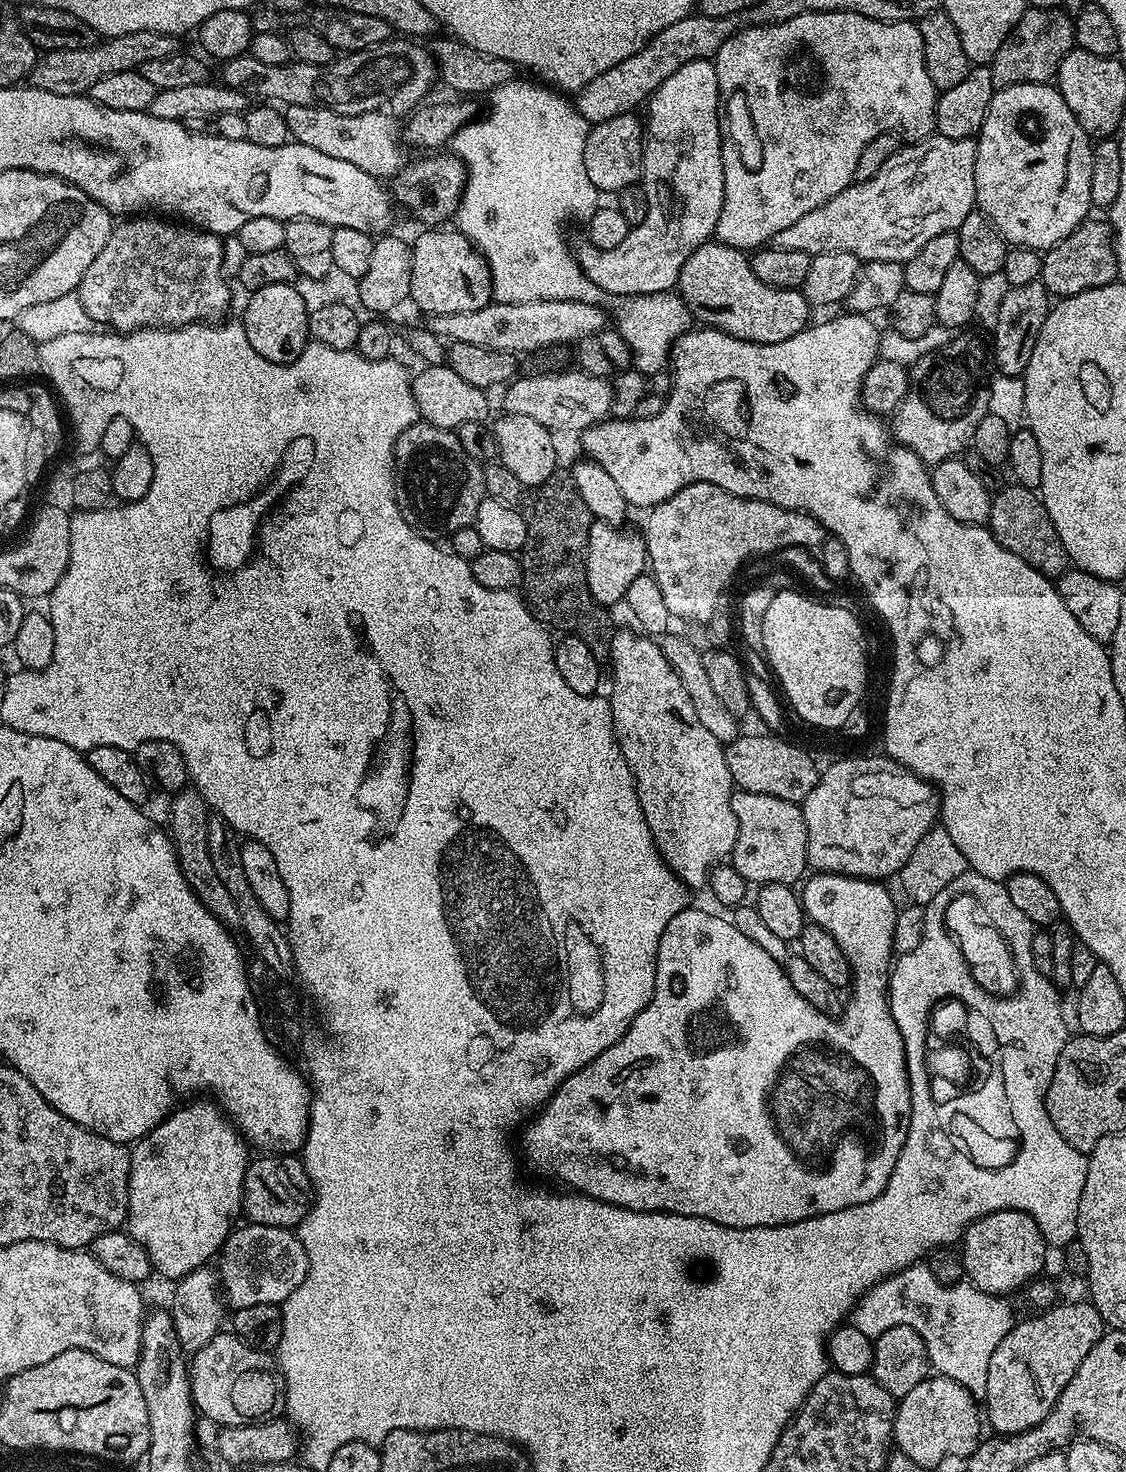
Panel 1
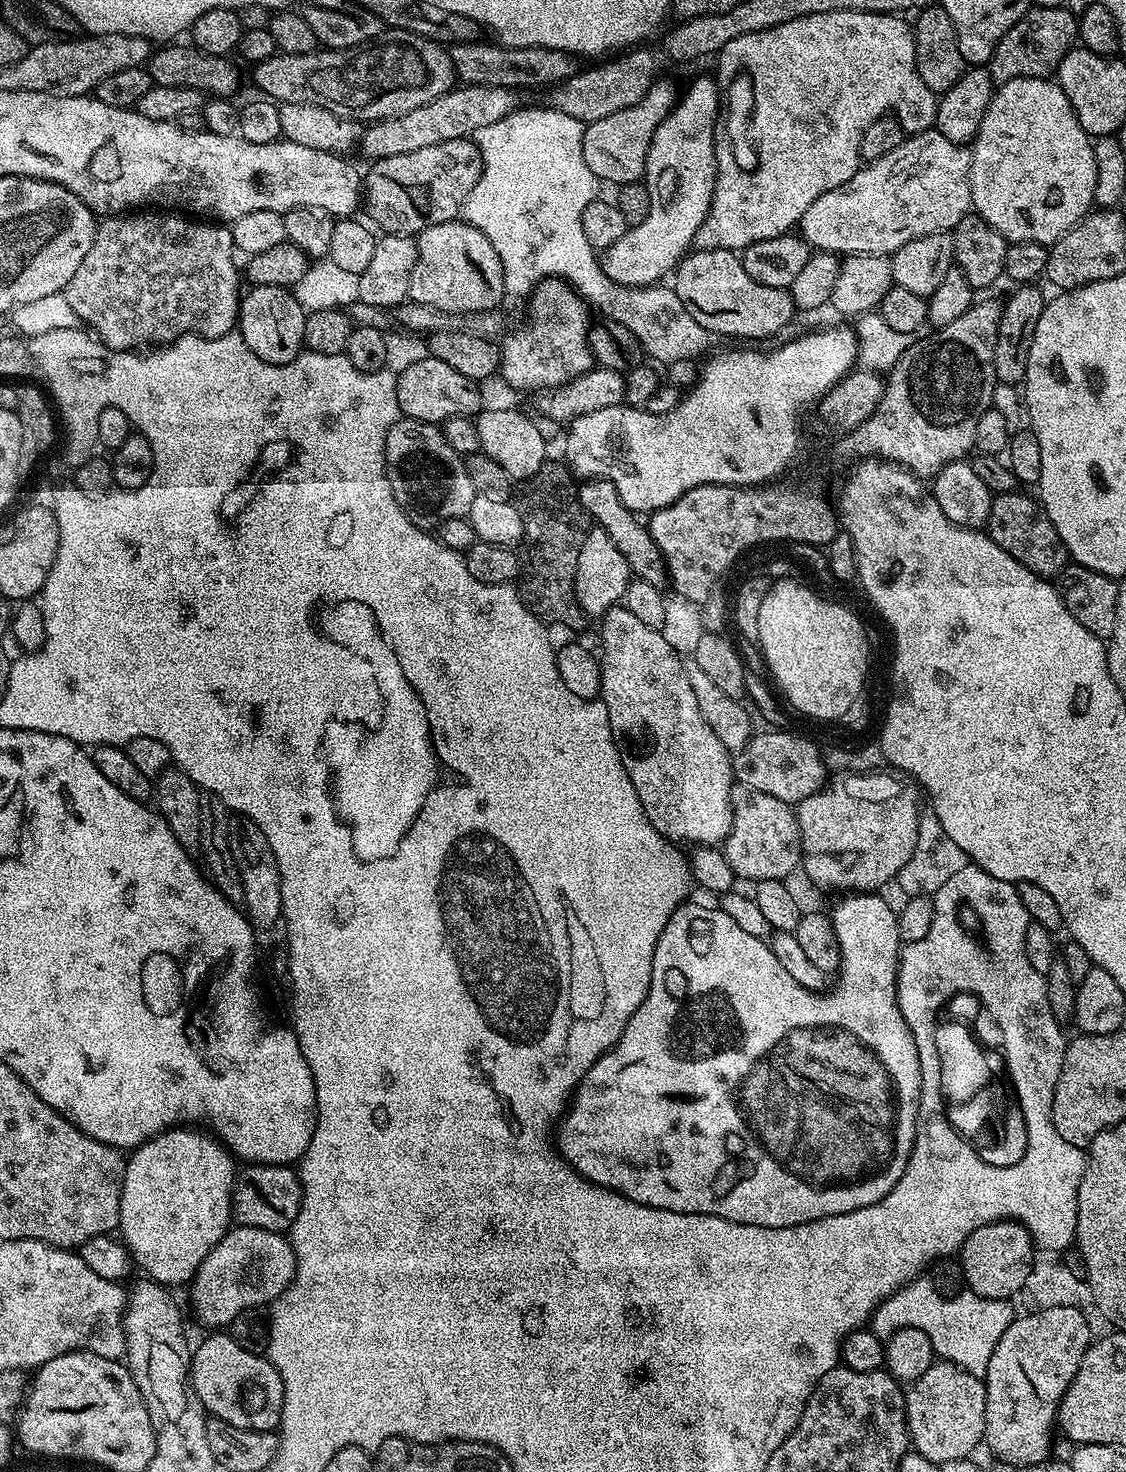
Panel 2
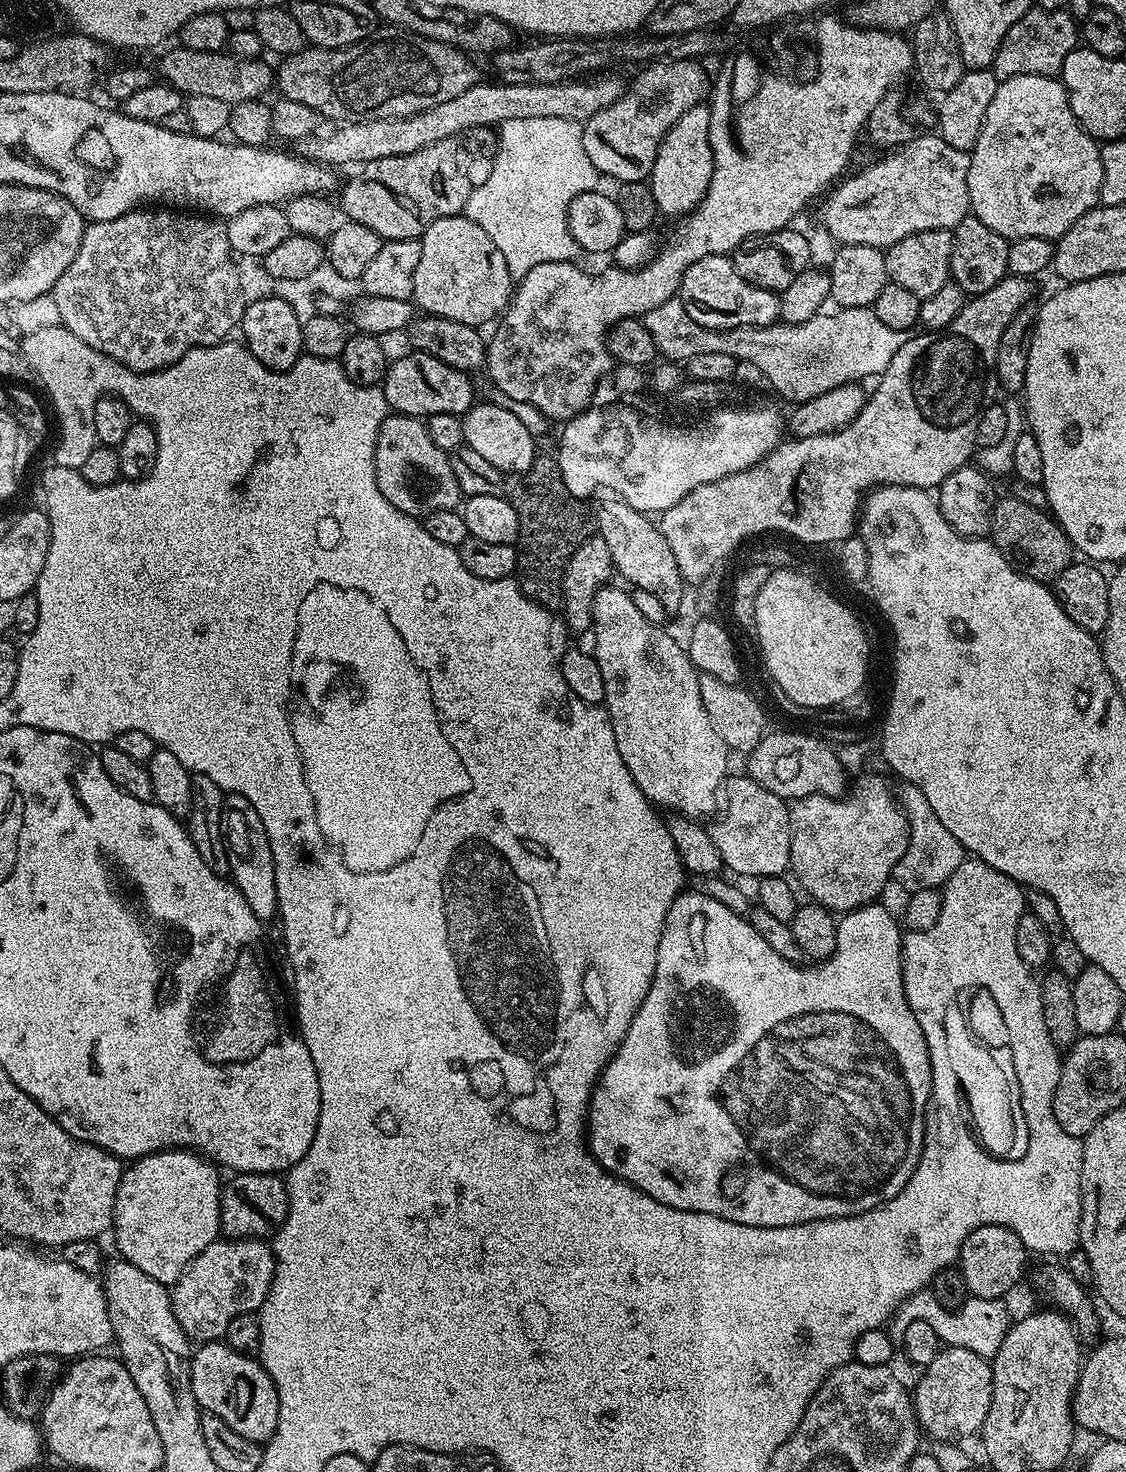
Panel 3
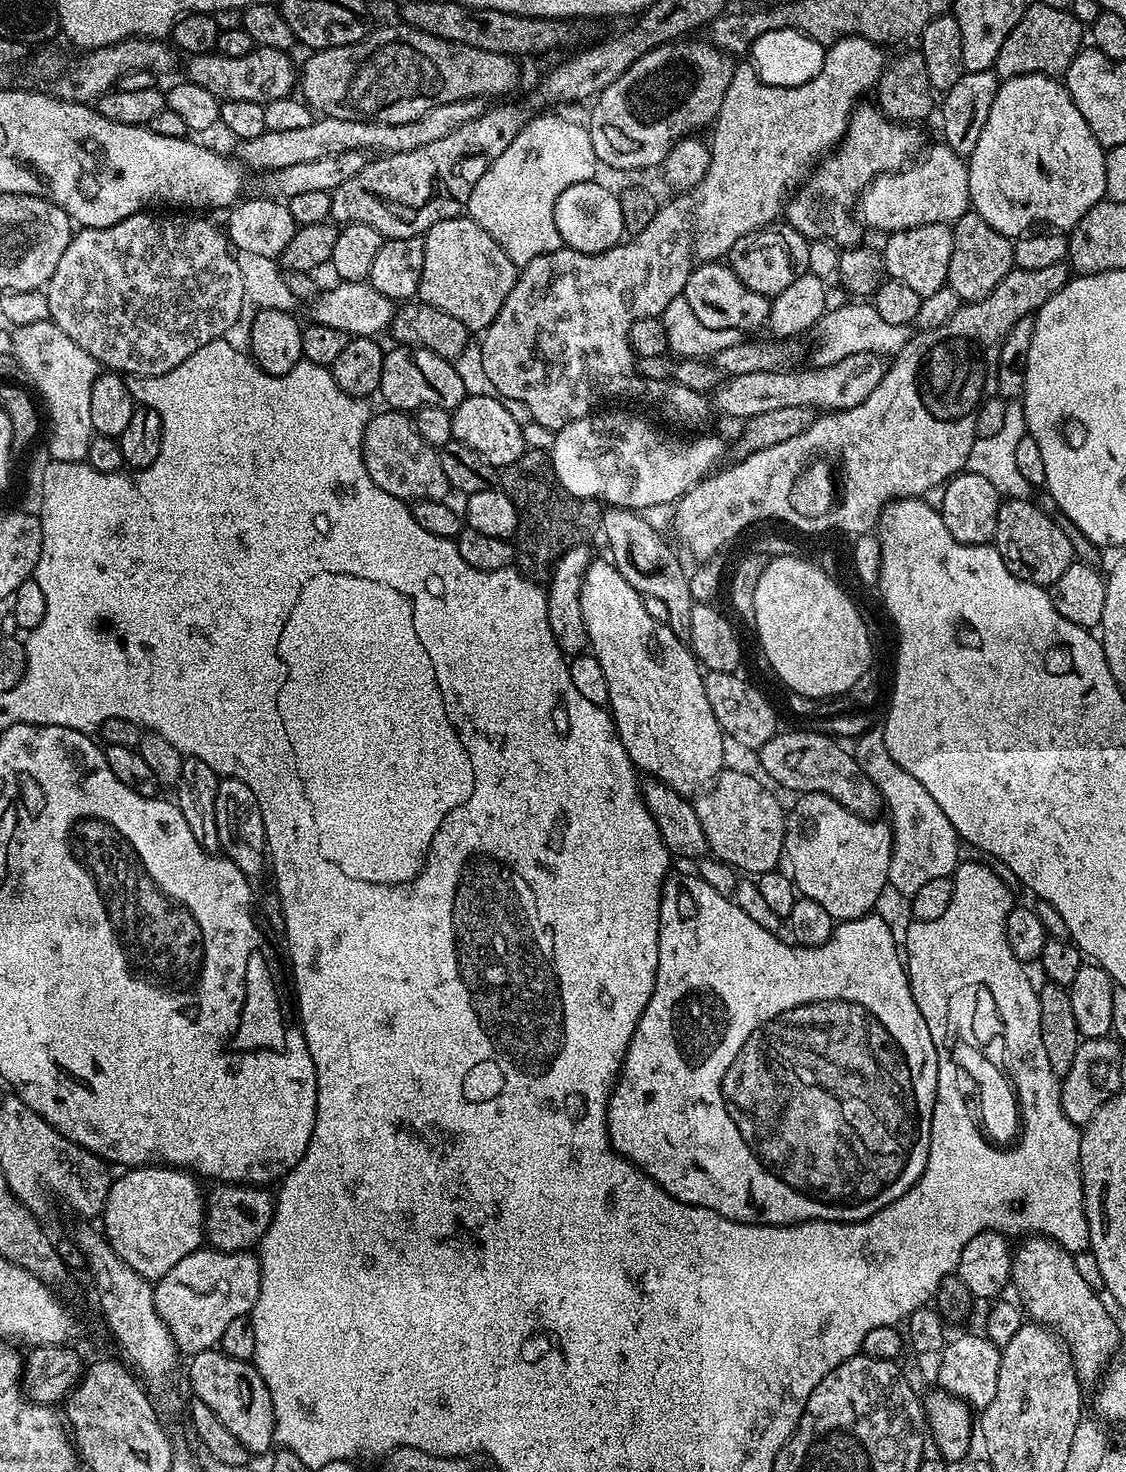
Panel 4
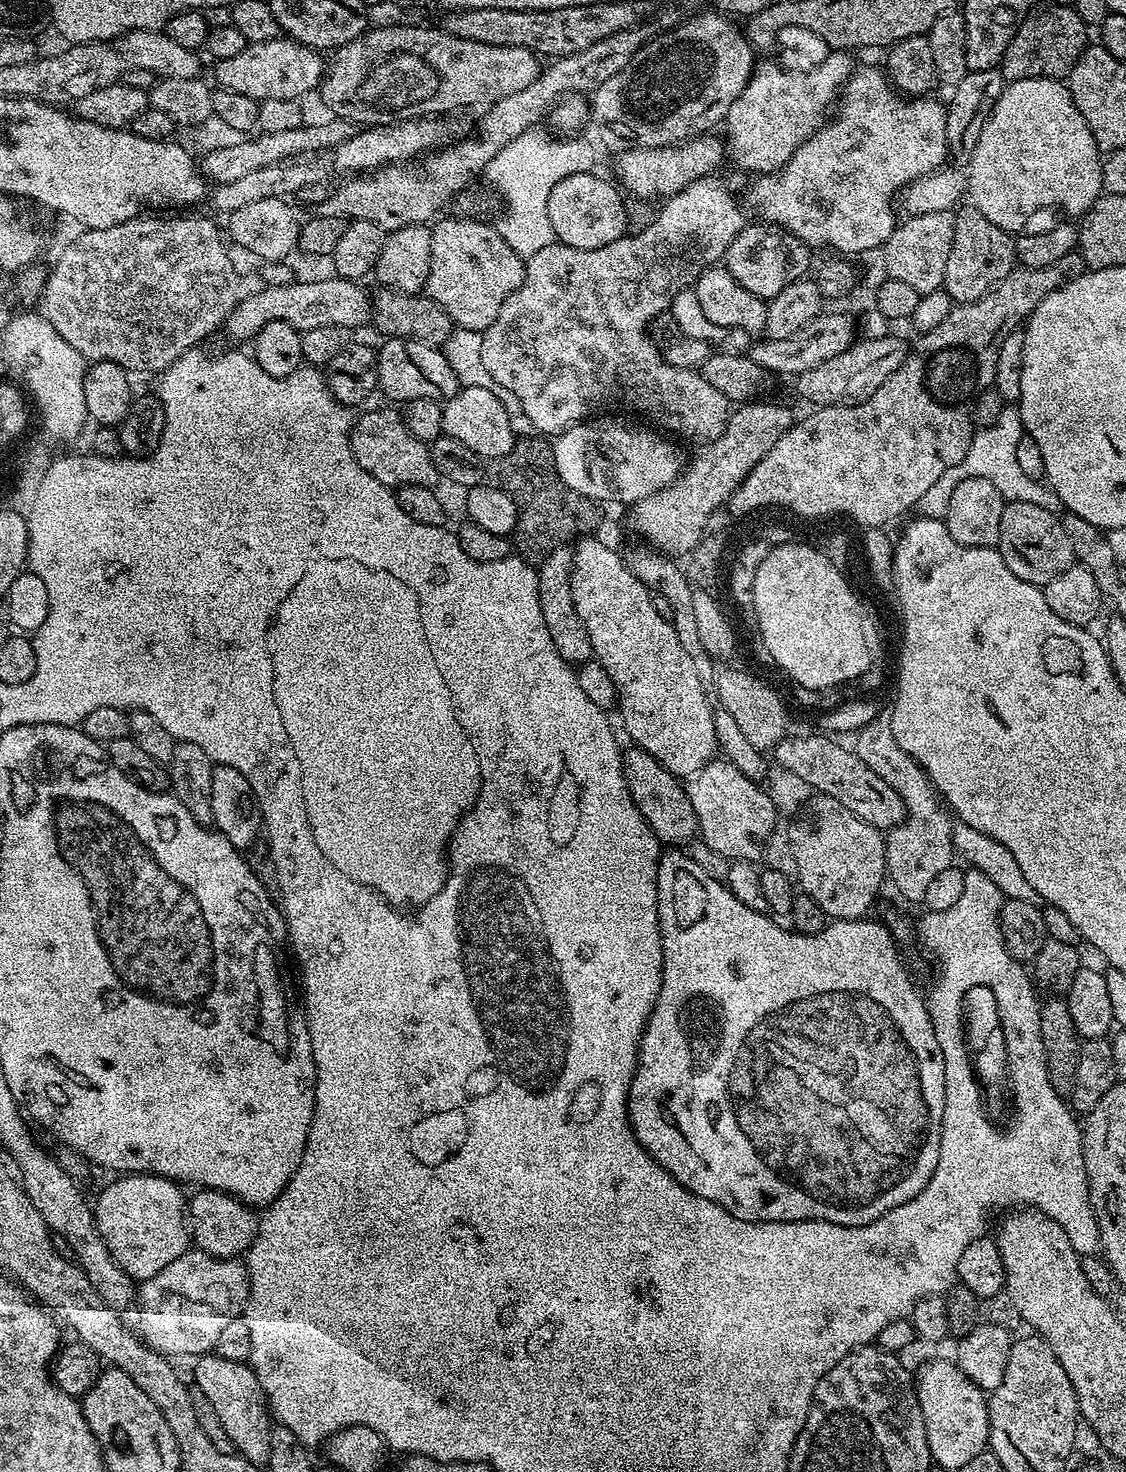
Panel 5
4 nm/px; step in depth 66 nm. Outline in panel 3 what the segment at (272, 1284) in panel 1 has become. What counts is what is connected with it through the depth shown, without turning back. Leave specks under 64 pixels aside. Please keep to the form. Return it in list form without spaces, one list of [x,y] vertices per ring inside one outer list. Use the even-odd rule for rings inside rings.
[[[218,1238],[210,1246],[206,1246],[206,1250],[202,1250],[202,1254],[198,1254],[198,1258],[194,1258],[188,1269],[176,1279],[175,1284],[171,1285],[170,1295],[174,1318],[178,1318],[189,1341],[220,1340],[226,1326],[230,1326],[230,1321],[238,1318],[238,1314],[256,1312],[264,1305],[264,1299],[270,1290],[275,1273],[276,1255],[272,1253],[271,1243],[260,1238],[254,1240]]]

